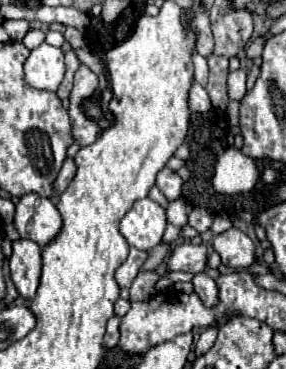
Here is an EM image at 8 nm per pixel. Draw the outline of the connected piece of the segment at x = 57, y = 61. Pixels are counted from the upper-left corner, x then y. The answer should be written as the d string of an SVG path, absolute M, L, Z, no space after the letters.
M41 43L25 61L25 81L35 89L57 91L59 83L65 75L63 51L59 47L51 47Z

